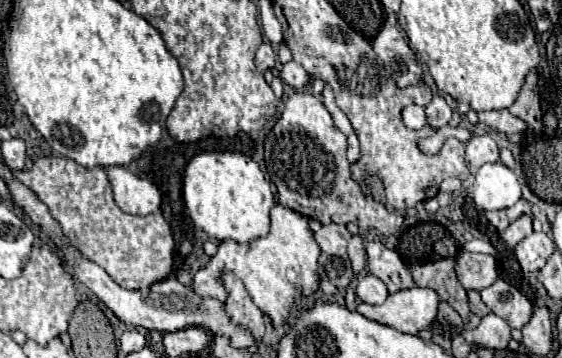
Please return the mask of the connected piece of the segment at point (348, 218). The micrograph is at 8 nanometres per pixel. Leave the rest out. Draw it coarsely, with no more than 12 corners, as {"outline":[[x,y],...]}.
{"outline":[[291,92],[265,138],[279,204],[395,234],[351,178],[321,98]]}

